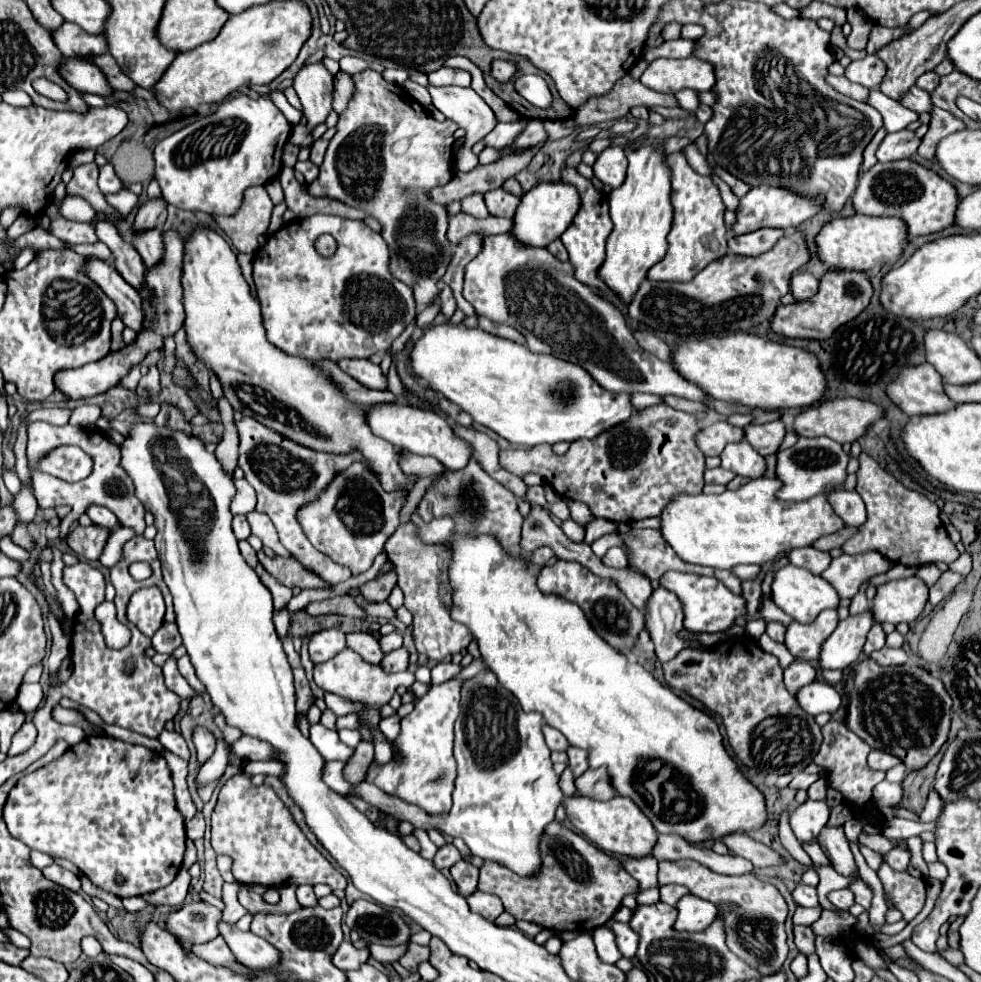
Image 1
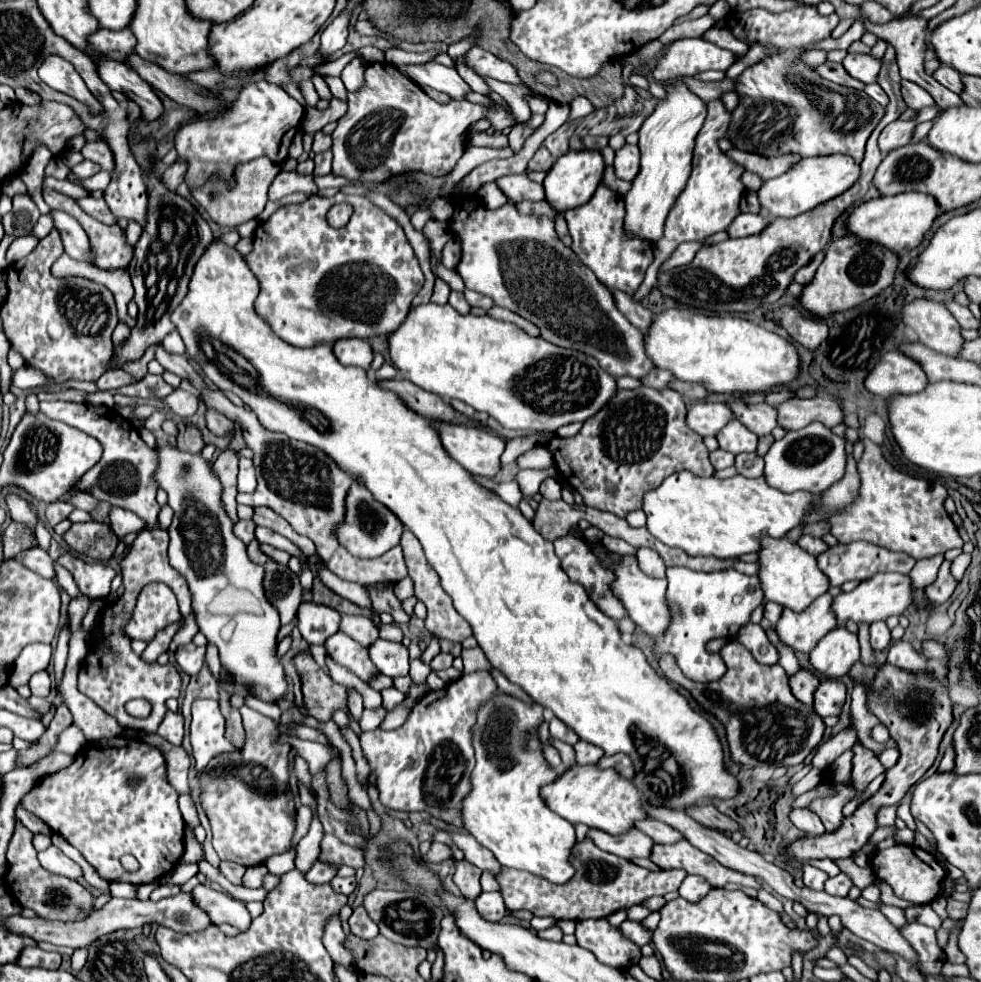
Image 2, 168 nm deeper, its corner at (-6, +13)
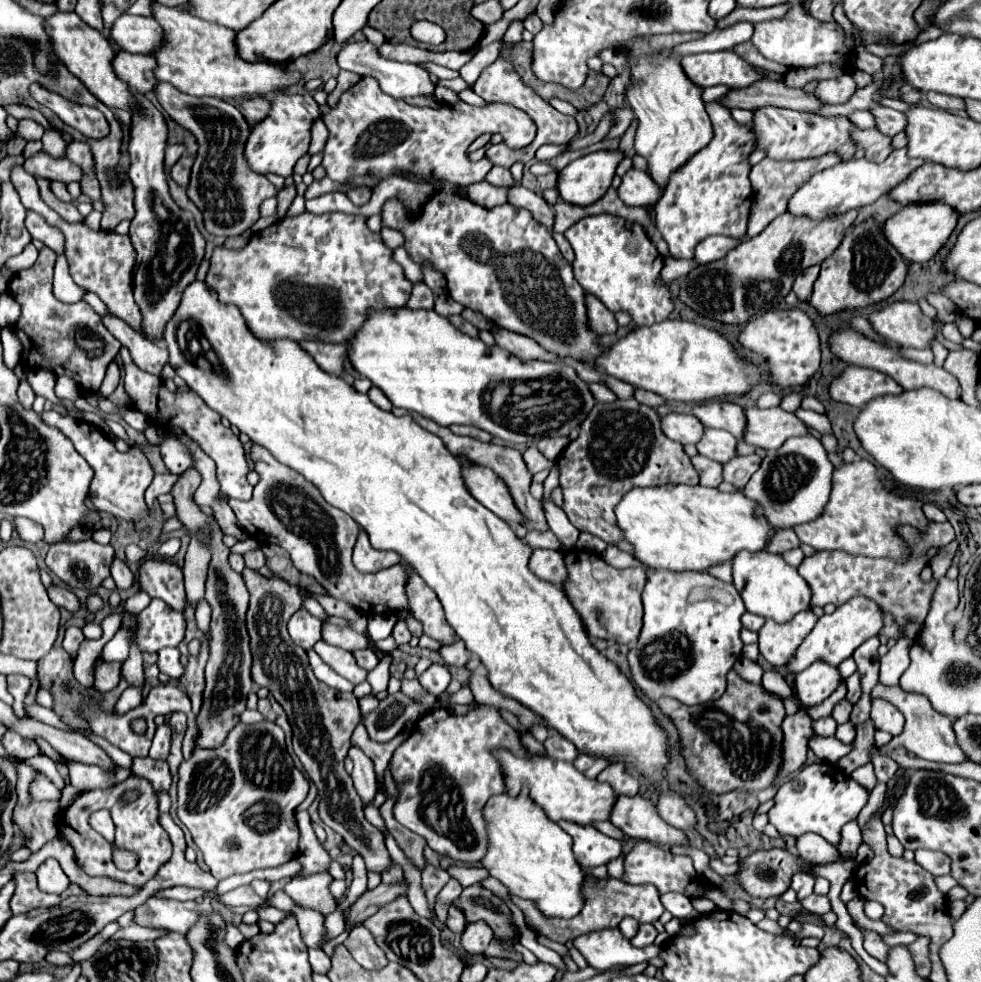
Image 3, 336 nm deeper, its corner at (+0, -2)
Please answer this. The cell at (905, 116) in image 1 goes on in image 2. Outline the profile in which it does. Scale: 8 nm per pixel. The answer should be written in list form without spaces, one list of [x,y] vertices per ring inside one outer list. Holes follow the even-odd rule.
[[[878,83],[866,85],[866,87],[864,87],[864,93],[866,93],[868,97],[872,97],[876,103],[880,103],[882,107],[886,107],[886,105],[888,105],[888,95],[882,91],[882,87],[880,87]]]

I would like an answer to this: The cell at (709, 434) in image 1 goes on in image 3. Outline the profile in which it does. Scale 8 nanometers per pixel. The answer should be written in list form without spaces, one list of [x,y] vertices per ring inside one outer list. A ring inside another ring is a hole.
[[[666,414],[662,416],[662,428],[680,444],[698,444],[704,436],[704,424],[692,414]]]

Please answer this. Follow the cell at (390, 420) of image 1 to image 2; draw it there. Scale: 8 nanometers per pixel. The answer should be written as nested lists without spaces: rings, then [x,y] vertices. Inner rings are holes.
[[[434,423],[444,449],[454,457],[468,473],[494,477],[500,471],[500,455],[504,453],[502,439],[484,429],[466,427],[466,425],[450,425],[450,423]]]

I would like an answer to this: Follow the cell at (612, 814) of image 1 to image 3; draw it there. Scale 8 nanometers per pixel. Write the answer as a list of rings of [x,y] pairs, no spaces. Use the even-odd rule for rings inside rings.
[[[508,750],[496,752],[496,758],[500,760],[502,770],[506,772],[504,780],[508,786],[508,794],[516,796],[522,786],[528,786],[530,798],[544,810],[544,814],[552,822],[568,820],[580,826],[592,826],[594,822],[604,822],[610,818],[610,812],[616,804],[616,794],[612,792],[612,786],[586,778],[572,766],[572,762],[554,760],[550,756],[530,756],[528,760],[524,760],[510,754]]]

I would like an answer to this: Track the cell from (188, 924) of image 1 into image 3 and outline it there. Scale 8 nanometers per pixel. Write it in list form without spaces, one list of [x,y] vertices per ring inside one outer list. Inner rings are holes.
[[[130,924],[128,928],[118,930],[114,936],[110,936],[108,940],[132,940],[132,942],[146,942],[146,940],[156,940],[160,936],[170,934],[164,928],[150,928],[150,926],[142,926],[142,924]]]

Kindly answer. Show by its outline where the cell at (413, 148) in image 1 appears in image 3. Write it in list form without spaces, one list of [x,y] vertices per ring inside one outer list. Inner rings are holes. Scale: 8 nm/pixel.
[[[360,78],[358,84],[354,84],[350,90],[346,90],[338,102],[336,108],[332,108],[328,114],[322,116],[324,124],[328,124],[330,138],[324,146],[324,160],[322,166],[326,170],[326,176],[334,182],[348,182],[358,176],[374,176],[378,180],[386,180],[392,176],[410,174],[424,182],[438,182],[438,192],[458,192],[462,186],[474,184],[484,180],[486,172],[474,172],[472,162],[468,160],[468,144],[472,144],[480,134],[484,132],[500,132],[504,142],[510,148],[524,148],[528,146],[536,136],[536,126],[528,118],[528,114],[520,112],[518,108],[512,108],[510,104],[486,104],[484,108],[470,106],[464,102],[458,102],[454,106],[440,106],[440,108],[420,108],[410,106],[404,100],[392,98],[384,94],[378,86],[376,78]]]

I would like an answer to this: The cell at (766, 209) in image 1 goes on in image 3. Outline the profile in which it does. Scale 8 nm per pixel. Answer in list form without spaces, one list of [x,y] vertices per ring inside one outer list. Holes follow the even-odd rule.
[[[906,148],[894,150],[884,162],[876,164],[876,162],[868,162],[866,158],[862,160],[848,160],[848,162],[840,162],[832,168],[826,168],[822,172],[818,172],[816,176],[812,176],[802,188],[798,188],[794,192],[794,196],[788,200],[788,212],[792,216],[806,216],[810,220],[822,220],[826,216],[832,214],[844,214],[850,208],[860,210],[862,206],[872,204],[876,198],[884,196],[890,188],[894,188],[896,184],[900,184],[912,170],[916,170],[918,166],[922,166],[924,160],[920,158],[910,158]]]

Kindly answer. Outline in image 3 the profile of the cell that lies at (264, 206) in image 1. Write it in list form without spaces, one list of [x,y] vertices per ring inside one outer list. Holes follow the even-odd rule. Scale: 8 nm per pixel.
[[[160,82],[154,94],[166,114],[180,126],[190,130],[198,140],[198,156],[192,166],[188,184],[188,198],[204,216],[204,226],[212,236],[238,236],[260,218],[262,200],[276,196],[276,188],[266,176],[256,174],[244,164],[244,140],[248,138],[246,118],[236,106],[222,98],[212,96],[190,96],[174,88],[172,84]]]

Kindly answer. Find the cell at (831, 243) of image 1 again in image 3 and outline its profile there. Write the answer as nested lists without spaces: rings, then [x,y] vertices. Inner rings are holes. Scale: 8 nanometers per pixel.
[[[910,204],[882,222],[880,232],[906,262],[928,262],[948,240],[950,232],[956,226],[956,220],[958,214],[954,214],[952,208],[948,208],[946,204]]]

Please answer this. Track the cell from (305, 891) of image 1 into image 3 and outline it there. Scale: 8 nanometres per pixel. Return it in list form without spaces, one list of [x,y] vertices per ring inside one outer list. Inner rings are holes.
[[[298,812],[296,822],[300,828],[300,844],[298,844],[298,862],[302,864],[302,870],[296,876],[312,876],[318,872],[328,872],[332,858],[328,852],[322,848],[318,842],[312,826],[310,826],[310,816],[308,812]]]

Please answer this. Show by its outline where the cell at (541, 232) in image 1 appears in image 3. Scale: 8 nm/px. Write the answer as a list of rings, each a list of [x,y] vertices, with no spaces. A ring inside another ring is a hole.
[[[592,152],[558,172],[558,196],[566,204],[590,206],[610,188],[622,152]]]

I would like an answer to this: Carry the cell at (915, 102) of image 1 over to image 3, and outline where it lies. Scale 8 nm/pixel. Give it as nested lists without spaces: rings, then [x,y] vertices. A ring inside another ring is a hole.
[[[874,106],[872,108],[872,114],[876,118],[876,126],[882,134],[886,136],[894,136],[902,130],[906,130],[908,126],[908,118],[904,116],[904,112],[898,112],[898,110],[892,110],[892,108],[884,108],[884,106]]]

